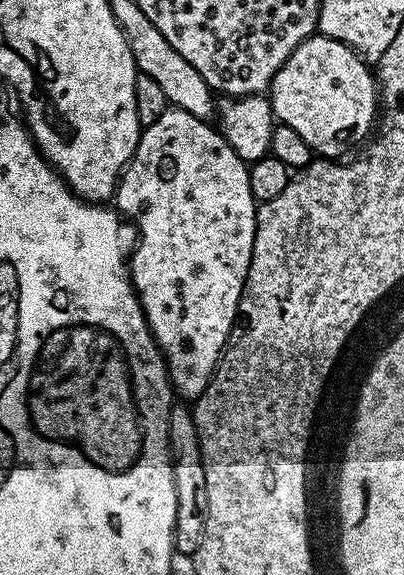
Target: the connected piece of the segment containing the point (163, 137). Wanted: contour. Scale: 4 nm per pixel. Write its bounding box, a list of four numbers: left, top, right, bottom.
[113,106,257,402]

